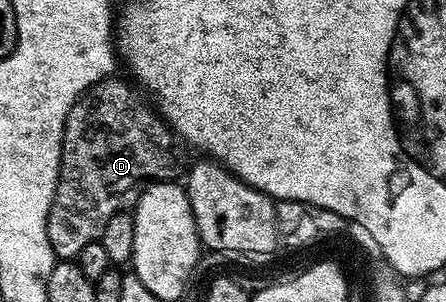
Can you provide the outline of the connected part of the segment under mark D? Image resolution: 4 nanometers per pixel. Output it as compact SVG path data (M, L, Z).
M119 77L103 79L84 91L69 109L69 117L63 130L59 180L47 218L47 232L56 260L74 260L81 249L85 249L85 245L100 242L109 219L119 211L134 208L147 184L175 181L184 174L184 148L177 142L166 122L150 106L147 108L139 100L140 92L128 83L122 83Z

